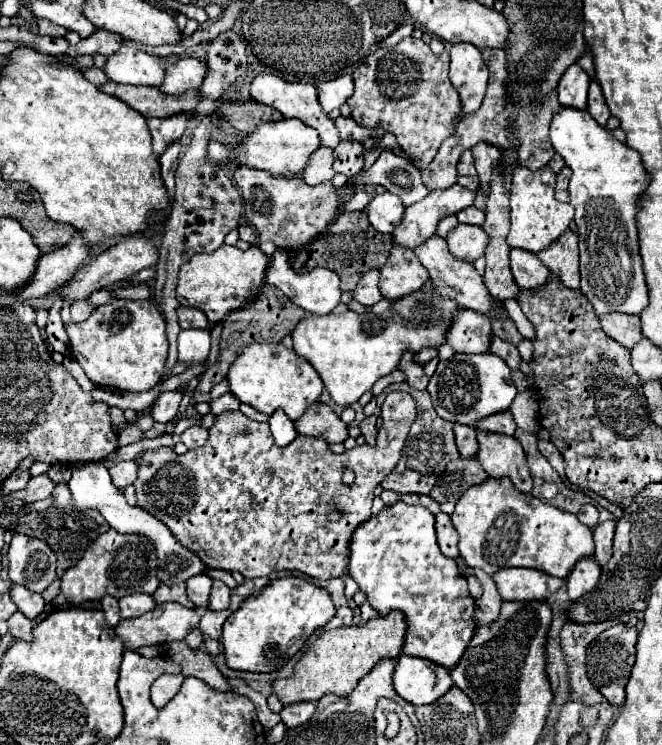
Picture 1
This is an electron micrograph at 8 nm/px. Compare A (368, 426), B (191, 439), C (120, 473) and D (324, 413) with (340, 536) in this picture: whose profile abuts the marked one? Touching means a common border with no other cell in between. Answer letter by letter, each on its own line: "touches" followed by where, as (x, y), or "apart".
A: touches (409, 428)
B: touches (203, 444)
C: touches (136, 473)
D: touches (315, 437)

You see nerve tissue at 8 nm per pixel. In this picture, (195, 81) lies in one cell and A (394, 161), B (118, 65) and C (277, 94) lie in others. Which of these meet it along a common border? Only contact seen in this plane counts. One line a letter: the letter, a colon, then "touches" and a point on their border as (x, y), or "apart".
A: apart
B: touches (167, 70)
C: apart

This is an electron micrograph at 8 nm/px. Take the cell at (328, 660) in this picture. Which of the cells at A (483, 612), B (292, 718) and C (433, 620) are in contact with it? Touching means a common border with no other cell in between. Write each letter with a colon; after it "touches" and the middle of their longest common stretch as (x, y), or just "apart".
A: apart
B: touches (300, 701)
C: touches (404, 622)

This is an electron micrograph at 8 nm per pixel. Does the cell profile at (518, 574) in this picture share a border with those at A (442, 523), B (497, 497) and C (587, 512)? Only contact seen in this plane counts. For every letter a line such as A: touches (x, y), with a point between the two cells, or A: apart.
A: apart
B: touches (531, 568)
C: apart

